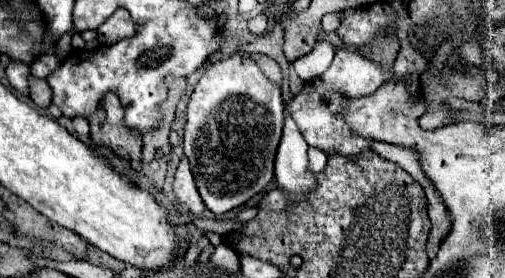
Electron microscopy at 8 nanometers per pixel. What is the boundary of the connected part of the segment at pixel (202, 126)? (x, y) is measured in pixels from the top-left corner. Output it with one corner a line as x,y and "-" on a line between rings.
235,52
207,68
187,106
183,148
199,194
213,214
241,206
269,186
283,122
281,86
261,72
251,52

